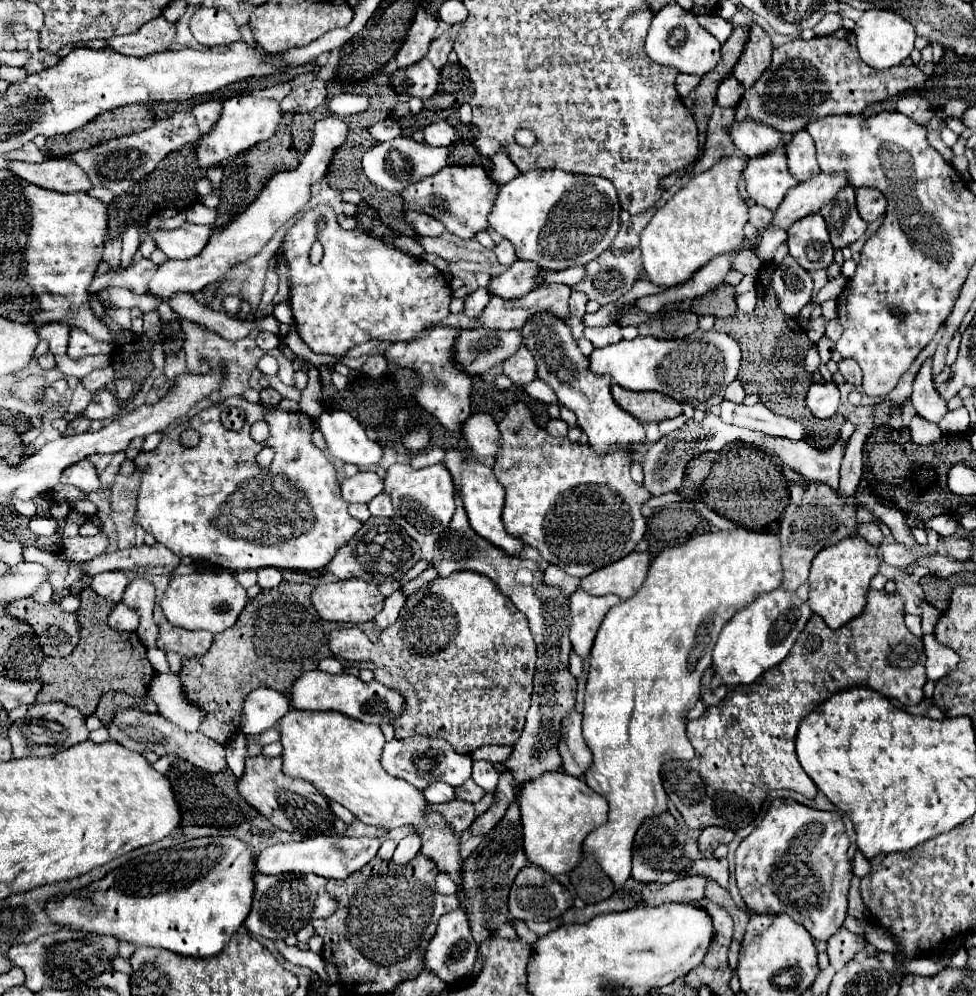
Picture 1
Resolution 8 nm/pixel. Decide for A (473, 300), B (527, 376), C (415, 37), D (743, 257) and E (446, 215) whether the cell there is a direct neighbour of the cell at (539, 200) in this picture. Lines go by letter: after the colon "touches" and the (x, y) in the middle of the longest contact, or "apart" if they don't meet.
A: apart
B: apart
C: apart
D: apart
E: touches (492, 206)

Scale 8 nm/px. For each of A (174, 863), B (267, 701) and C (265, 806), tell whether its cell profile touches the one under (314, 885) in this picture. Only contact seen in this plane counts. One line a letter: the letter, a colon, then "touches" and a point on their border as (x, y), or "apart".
A: touches (252, 898)
B: apart
C: apart

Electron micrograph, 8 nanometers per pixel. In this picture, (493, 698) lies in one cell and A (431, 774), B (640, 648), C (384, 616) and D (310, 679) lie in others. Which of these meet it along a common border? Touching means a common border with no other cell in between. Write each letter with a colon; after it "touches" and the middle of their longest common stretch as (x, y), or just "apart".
A: touches (434, 736)
B: apart
C: touches (397, 617)
D: touches (398, 691)

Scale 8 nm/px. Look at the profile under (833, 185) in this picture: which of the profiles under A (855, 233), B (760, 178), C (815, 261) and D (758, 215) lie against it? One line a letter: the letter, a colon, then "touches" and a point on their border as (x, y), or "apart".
A: touches (833, 197)
B: touches (785, 195)
C: touches (803, 216)
D: touches (773, 217)

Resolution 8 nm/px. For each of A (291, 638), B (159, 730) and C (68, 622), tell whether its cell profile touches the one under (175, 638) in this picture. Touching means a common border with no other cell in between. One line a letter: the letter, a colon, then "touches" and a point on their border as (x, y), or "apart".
A: touches (202, 654)
B: apart
C: apart

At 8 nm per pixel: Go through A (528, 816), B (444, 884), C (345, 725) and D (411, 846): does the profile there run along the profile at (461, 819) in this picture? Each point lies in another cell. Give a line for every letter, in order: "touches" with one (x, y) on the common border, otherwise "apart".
A: apart
B: apart
C: touches (444, 819)
D: apart

